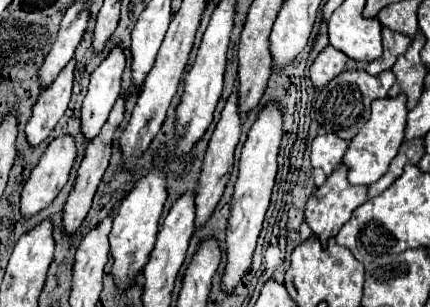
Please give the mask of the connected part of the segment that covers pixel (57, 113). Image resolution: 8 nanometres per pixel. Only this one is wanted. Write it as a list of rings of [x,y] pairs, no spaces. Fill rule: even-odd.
[[[70,61],[60,71],[56,81],[40,93],[24,129],[30,147],[38,147],[64,115],[72,93],[72,81],[74,81],[74,61]]]

